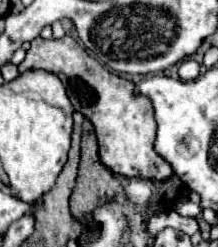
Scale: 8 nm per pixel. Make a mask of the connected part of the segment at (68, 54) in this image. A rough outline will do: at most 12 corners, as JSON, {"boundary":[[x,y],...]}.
{"boundary":[[34,38],[18,70],[60,76],[100,162],[168,180],[150,100],[74,38]]}

